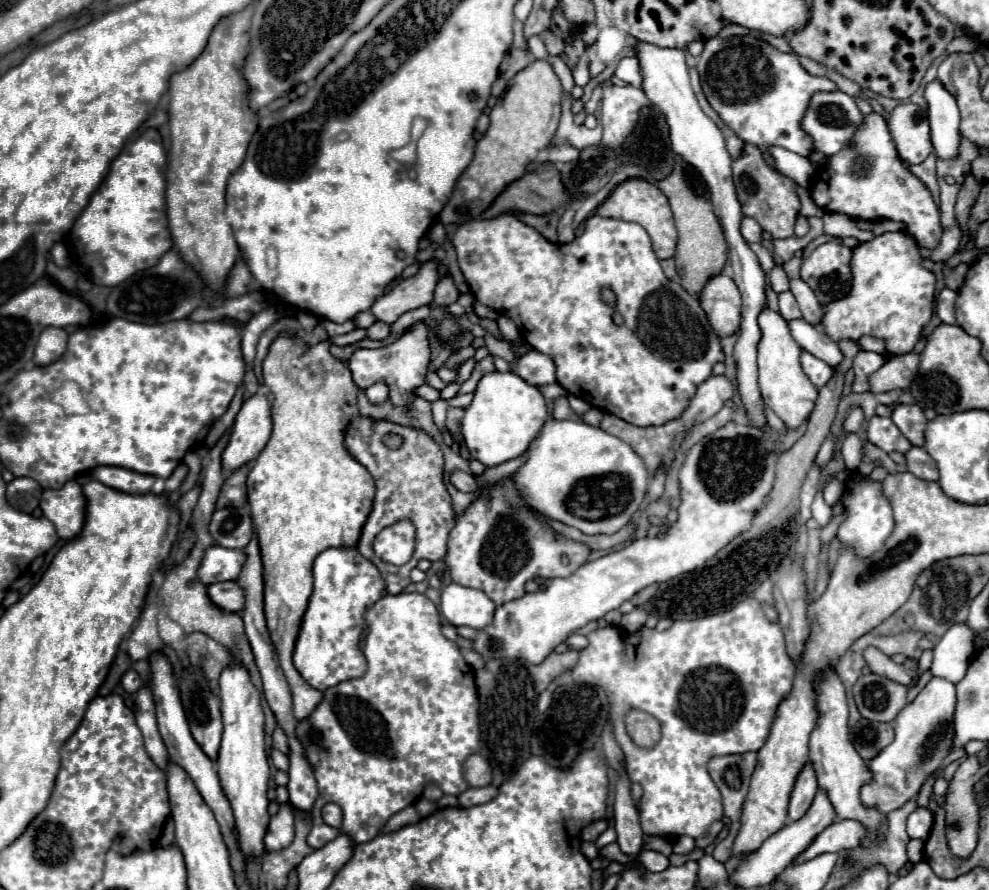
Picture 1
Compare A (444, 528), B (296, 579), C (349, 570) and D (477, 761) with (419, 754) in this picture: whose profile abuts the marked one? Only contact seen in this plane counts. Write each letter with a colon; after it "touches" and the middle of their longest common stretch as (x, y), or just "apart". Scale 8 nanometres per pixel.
A: touches (395, 594)
B: touches (313, 709)
C: touches (360, 647)
D: touches (463, 766)

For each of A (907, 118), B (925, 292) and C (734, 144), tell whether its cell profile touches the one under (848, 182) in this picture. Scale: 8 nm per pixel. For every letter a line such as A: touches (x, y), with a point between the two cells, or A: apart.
A: touches (894, 143)
B: touches (916, 241)
C: apart

